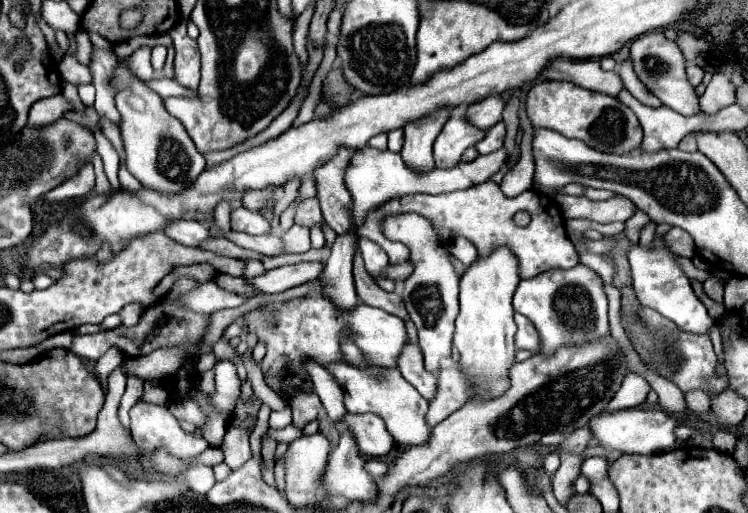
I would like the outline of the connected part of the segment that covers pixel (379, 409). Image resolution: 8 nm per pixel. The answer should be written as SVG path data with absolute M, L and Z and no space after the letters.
M330 364L326 370L340 382L344 390L344 404L346 410L352 414L376 414L386 422L388 432L392 438L402 446L416 446L424 444L430 438L430 426L426 424L426 410L428 400L418 394L418 390L408 384L398 368L380 368L376 366L376 376L368 376L368 372L360 372L360 368L344 366L344 364Z

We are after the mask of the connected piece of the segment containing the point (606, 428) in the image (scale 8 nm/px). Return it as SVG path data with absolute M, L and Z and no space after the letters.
M630 408L620 412L602 412L600 416L594 416L588 424L592 428L592 436L598 440L602 448L618 450L622 454L660 454L666 450L672 450L676 438L672 438L672 430L680 424L674 416L670 416L664 410L642 410L642 408Z

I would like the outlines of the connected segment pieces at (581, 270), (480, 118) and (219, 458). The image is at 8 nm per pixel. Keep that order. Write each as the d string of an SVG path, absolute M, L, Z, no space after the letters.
M578 264L570 270L548 270L536 278L520 280L514 294L514 310L524 314L540 334L540 352L552 356L562 346L576 346L604 340L608 328L608 300L602 292L600 276Z
M486 96L476 104L468 104L464 116L468 116L468 120L472 120L472 124L478 128L488 130L492 124L496 124L496 120L502 120L502 110L504 100L500 96Z
M216 446L216 448L208 448L202 456L198 456L196 460L194 460L196 464L206 464L206 466L216 466L216 464L220 464L220 462L224 462L224 454L222 454L222 450Z

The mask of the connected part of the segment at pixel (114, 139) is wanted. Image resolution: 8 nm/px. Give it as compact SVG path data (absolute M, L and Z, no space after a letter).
M100 120L102 122L102 130L104 130L104 136L112 142L112 146L116 148L116 152L120 154L120 162L124 162L124 142L122 142L122 136L120 136L120 130L114 126L114 124L110 124L110 122L106 122L106 120Z

